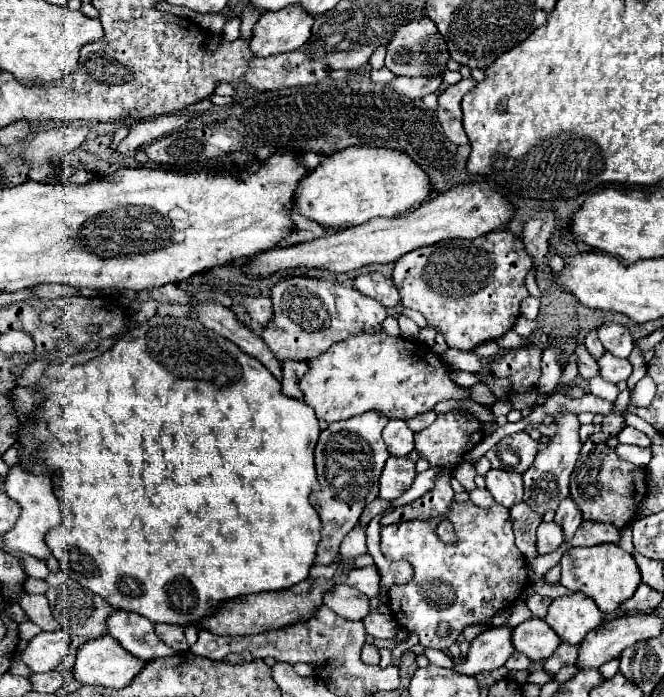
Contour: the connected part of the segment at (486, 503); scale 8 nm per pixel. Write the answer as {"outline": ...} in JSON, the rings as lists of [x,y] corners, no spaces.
{"outline":[[[480,488],[472,490],[470,492],[470,500],[472,500],[472,504],[476,504],[480,508],[490,508],[494,504],[494,498],[490,496],[490,492],[486,488],[484,490],[480,490]]]}

